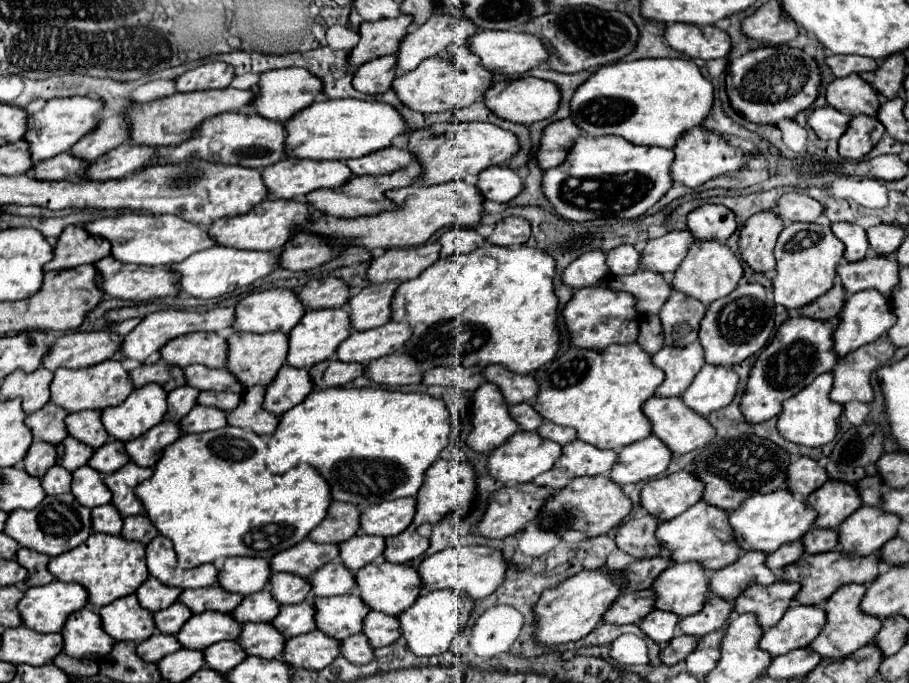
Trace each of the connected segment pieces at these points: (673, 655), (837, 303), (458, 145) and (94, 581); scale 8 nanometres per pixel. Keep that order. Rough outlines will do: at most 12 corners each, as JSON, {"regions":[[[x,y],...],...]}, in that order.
{"regions":[[[678,634],[660,650],[660,660],[674,666],[694,648],[696,638]],[[840,282],[798,308],[798,316],[814,320],[836,318],[842,310],[846,290]],[[492,122],[414,130],[424,184],[478,176],[520,150]],[[92,534],[54,556],[56,580],[76,582],[98,610],[148,578],[144,546]]]}

